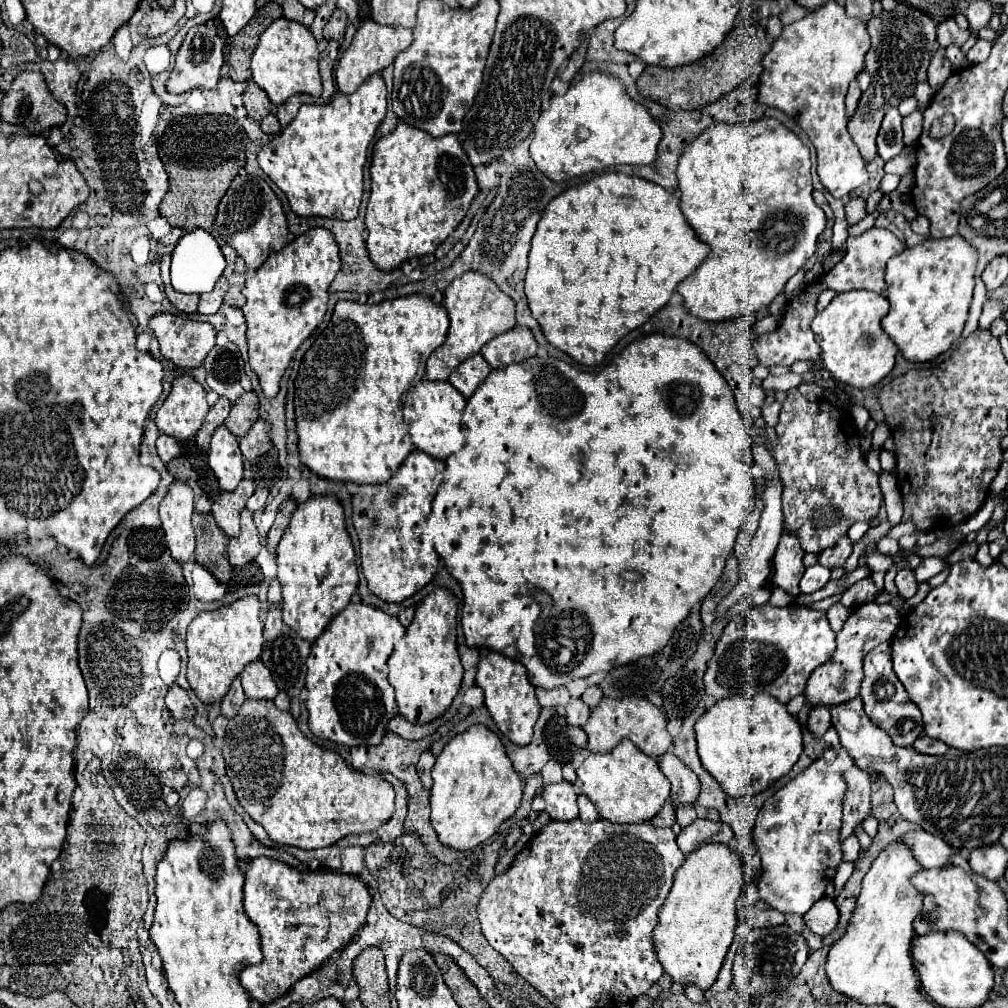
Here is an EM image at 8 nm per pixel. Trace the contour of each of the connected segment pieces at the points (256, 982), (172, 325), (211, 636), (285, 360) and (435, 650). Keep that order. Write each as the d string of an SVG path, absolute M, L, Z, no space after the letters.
M269 857L251 859L245 871L243 907L259 929L263 961L253 967L245 967L241 971L239 975L241 985L249 991L251 999L263 1005L279 999L299 979L311 975L315 969L327 963L335 951L343 949L357 935L357 931L365 925L369 905L371 905L371 895L359 877L331 873L331 871L299 871Z
M159 313L155 317L151 317L149 327L153 329L157 341L159 341L159 349L161 355L175 363L175 367L181 369L193 369L199 367L203 363L203 359L209 355L209 351L215 345L215 329L209 323L201 323L201 321L191 321L185 319L181 315L173 315L173 313Z
M247 595L227 607L199 613L187 629L187 681L195 695L205 703L221 703L229 685L243 669L259 659L263 649L263 623L259 619L259 599Z
M311 229L281 251L271 253L253 277L247 277L243 287L243 295L247 299L243 313L247 321L249 365L257 373L265 397L271 399L277 395L279 381L293 359L293 353L323 321L329 285L333 283L339 267L339 247L333 241L333 235L325 229Z
M435 589L415 609L415 617L405 637L395 645L389 657L389 683L395 689L399 715L411 723L431 723L441 717L453 703L461 679L463 665L457 653L457 599L447 589Z

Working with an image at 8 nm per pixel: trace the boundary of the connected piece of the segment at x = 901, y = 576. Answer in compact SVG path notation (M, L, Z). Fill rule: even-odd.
M911 569L899 571L897 577L895 577L895 585L897 585L899 595L903 599L911 599L917 593L917 579L915 579L915 575L913 575Z

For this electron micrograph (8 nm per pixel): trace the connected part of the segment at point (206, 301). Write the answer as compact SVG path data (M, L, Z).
M223 277L221 281L217 281L217 285L213 287L213 291L201 295L201 301L199 301L199 309L197 311L203 313L203 315L217 313L221 309L221 305L223 305L223 295L227 293L227 289L229 289L229 283Z

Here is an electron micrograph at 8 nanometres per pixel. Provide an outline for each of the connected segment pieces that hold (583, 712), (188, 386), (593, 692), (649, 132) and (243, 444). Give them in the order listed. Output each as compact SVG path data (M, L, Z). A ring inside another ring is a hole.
M571 699L571 703L567 705L567 725L583 727L589 719L589 713L589 707L581 699Z
M183 375L173 381L169 397L157 409L155 423L161 433L185 441L199 431L207 411L205 389L193 377Z
M589 687L589 689L581 695L581 699L583 699L591 709L599 705L601 697L603 697L603 693L601 693L601 689L599 689L599 687Z
M585 73L565 95L551 97L549 109L535 123L531 157L545 177L559 183L611 165L649 165L657 157L659 141L659 125L643 105L627 97L617 77Z
M259 419L251 429L249 433L239 441L239 447L241 447L241 453L247 461L253 461L257 459L259 455L265 455L269 449L271 449L271 437L269 437L269 423Z

